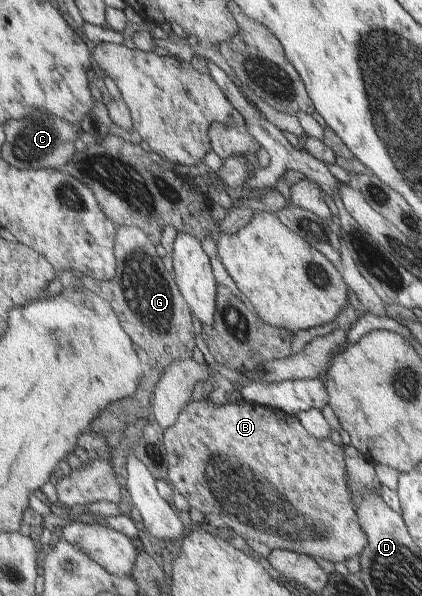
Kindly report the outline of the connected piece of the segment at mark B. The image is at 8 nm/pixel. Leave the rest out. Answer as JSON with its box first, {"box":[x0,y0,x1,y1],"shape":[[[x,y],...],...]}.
{"box":[163,398,366,563],"shape":[[[208,398],[188,401],[178,414],[175,422],[163,430],[163,444],[165,449],[165,458],[167,459],[167,481],[170,481],[170,489],[175,489],[189,503],[190,506],[198,511],[205,513],[216,513],[218,517],[224,519],[229,525],[229,530],[245,537],[258,537],[258,541],[266,541],[266,547],[270,550],[281,549],[288,550],[297,554],[304,554],[310,557],[322,557],[330,563],[348,561],[350,558],[359,557],[359,553],[365,548],[366,536],[357,522],[357,514],[353,510],[355,497],[350,497],[350,492],[345,484],[345,462],[342,457],[341,448],[332,444],[327,438],[319,440],[312,437],[301,425],[300,422],[285,414],[279,409],[272,409],[266,405],[246,403],[246,400],[240,399],[235,402],[222,403],[214,405]]]}

